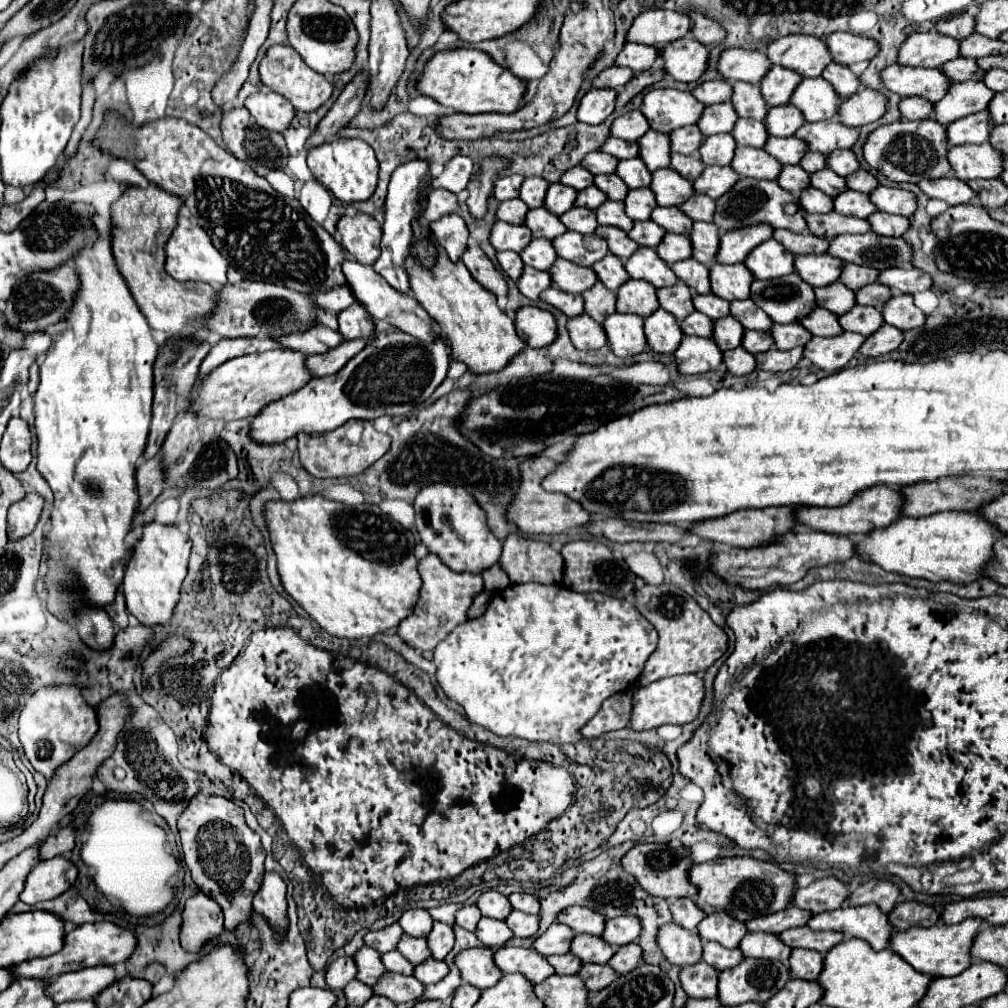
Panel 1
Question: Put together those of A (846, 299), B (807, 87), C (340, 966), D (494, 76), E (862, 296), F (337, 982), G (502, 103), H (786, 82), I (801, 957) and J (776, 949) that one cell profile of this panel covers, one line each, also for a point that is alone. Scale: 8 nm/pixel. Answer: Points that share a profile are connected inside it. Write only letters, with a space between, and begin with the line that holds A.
A
B
C F
D G
E
H
I
J

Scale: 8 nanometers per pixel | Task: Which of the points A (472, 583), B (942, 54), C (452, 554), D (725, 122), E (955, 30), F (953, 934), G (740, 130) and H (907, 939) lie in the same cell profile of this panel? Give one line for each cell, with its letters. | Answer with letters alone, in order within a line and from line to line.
A
B
C
D
E
F H
G

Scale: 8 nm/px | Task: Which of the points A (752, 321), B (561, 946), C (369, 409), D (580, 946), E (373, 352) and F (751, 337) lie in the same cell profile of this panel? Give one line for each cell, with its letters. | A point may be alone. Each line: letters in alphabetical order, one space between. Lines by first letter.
A
B
C E
D
F

